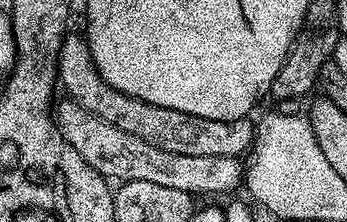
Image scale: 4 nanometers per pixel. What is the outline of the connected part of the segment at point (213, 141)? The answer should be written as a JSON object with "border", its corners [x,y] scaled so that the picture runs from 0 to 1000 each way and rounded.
{"border":[[[193,158],[167,230],[167,360],[190,392],[187,428],[219,455],[254,514],[277,514],[311,568],[334,568],[369,604],[392,604],[412,640],[429,640],[461,676],[487,676],[493,694],[602,694],[646,712],[648,703],[695,707],[718,689],[732,635],[738,559],[729,536],[625,541],[576,532],[565,514],[530,514],[530,495],[496,495],[473,477],[438,477],[403,441],[346,423],[323,405],[311,369],[288,351],[265,279],[259,216],[233,158]]]}

